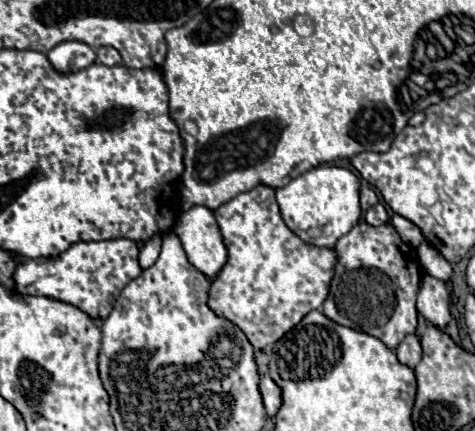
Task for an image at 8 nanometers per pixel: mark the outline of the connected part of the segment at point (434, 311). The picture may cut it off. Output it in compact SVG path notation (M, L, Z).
M424 274L420 280L420 292L416 300L418 312L434 326L446 328L450 322L450 294L442 280Z

